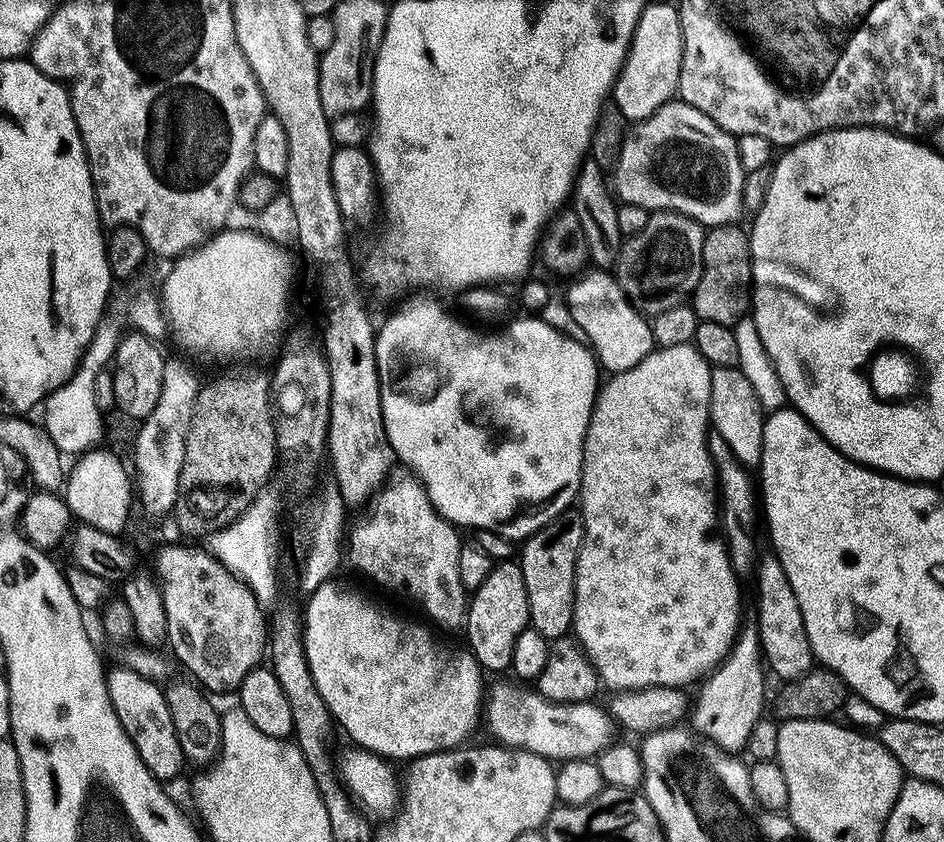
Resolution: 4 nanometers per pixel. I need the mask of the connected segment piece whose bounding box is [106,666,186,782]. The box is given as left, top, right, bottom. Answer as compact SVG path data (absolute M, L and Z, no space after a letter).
M121 666L114 667L107 673L108 693L114 706L114 714L118 714L118 722L122 722L122 730L134 742L134 750L138 750L138 758L146 762L146 770L161 782L169 782L186 768L182 754L182 746L178 746L178 734L174 730L174 722L170 719L170 706L166 706L164 688L157 681L148 681L134 670Z

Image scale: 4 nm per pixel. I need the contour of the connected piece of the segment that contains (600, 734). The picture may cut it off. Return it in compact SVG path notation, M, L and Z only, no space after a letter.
M519 683L496 684L487 689L482 720L495 743L505 748L524 748L553 762L590 760L613 743L614 721L596 702L556 704L539 691L527 692Z

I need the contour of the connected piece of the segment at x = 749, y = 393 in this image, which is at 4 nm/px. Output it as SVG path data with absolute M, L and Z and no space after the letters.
M718 367L711 372L709 423L715 435L723 438L731 448L731 452L750 470L757 469L761 460L762 434L764 433L764 421L766 414L758 402L757 395L750 382L739 367Z

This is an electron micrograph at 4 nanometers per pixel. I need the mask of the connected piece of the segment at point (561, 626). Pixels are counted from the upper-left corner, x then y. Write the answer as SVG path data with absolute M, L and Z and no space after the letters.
M569 510L555 516L534 535L523 541L518 555L522 578L526 581L526 602L530 602L528 623L550 642L561 640L572 631L574 574L580 548L584 545L584 523L579 511Z

